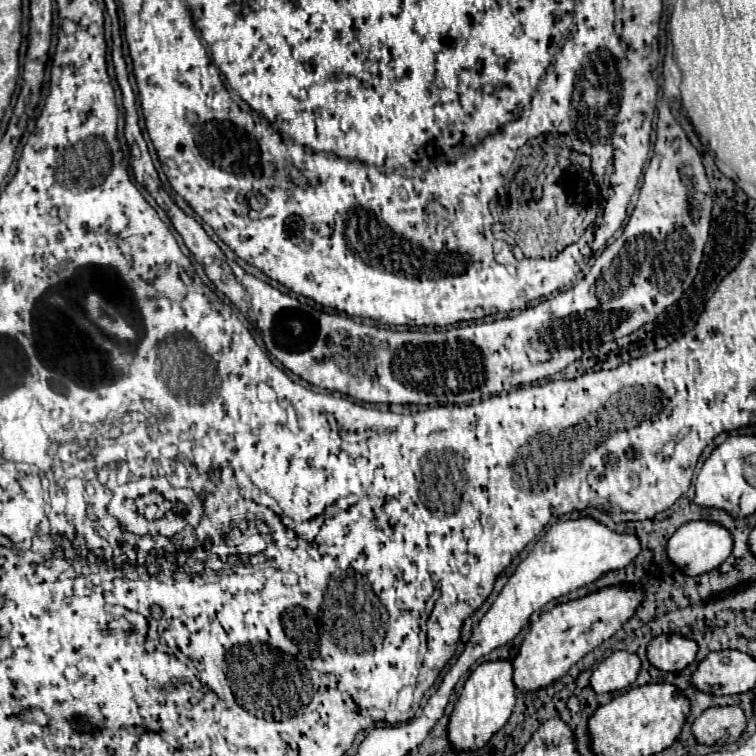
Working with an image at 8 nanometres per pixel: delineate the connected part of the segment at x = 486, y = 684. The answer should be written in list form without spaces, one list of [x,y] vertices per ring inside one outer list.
[[[494,660],[482,662],[464,682],[458,702],[448,724],[448,738],[454,750],[478,750],[482,748],[510,718],[516,702],[516,686],[512,680],[512,662]]]

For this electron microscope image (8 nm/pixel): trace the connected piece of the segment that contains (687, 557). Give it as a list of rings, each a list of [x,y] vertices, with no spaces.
[[[696,520],[696,522],[686,522],[682,524],[674,536],[668,540],[666,552],[668,558],[688,576],[700,576],[704,572],[710,572],[718,568],[732,552],[732,534],[718,522],[706,522],[706,520]]]

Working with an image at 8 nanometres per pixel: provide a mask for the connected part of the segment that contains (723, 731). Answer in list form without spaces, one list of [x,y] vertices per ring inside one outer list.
[[[716,706],[696,718],[692,732],[700,744],[732,744],[746,730],[746,716],[740,706]]]

